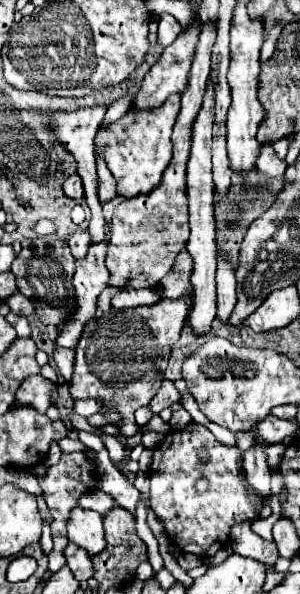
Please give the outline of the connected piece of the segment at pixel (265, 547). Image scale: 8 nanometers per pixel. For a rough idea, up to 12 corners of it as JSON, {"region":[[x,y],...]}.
{"region":[[244,519],[232,527],[230,547],[244,557],[274,565],[278,549]]}

